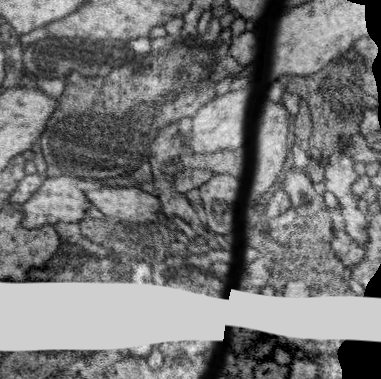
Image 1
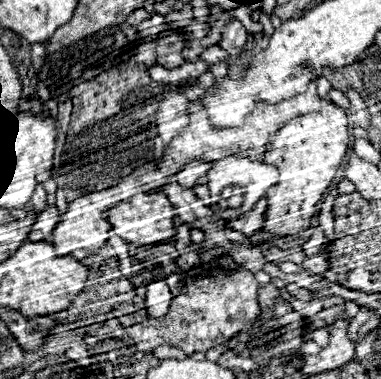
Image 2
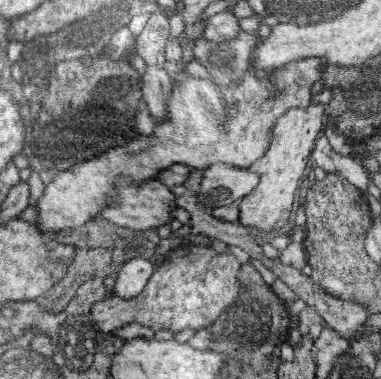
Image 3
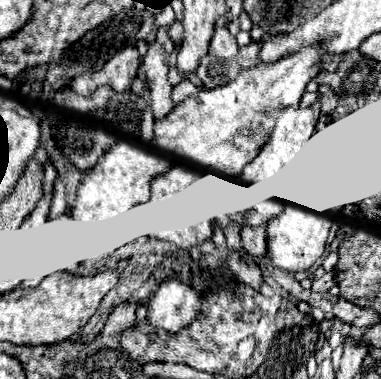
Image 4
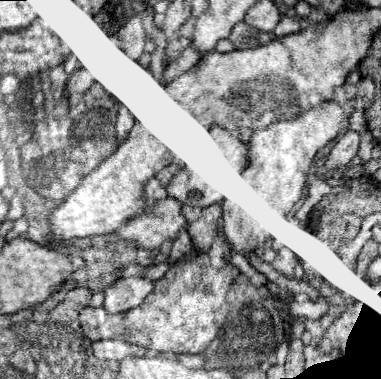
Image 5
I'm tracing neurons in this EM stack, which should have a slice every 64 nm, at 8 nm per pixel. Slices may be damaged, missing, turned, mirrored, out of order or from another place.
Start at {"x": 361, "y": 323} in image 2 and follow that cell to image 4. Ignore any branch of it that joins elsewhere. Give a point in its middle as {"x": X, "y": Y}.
{"x": 347, "y": 359}

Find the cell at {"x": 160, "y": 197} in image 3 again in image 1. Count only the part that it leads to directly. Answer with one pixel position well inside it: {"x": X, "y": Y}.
{"x": 133, "y": 205}

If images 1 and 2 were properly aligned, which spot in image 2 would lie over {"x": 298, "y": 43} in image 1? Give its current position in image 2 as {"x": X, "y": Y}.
{"x": 331, "y": 34}

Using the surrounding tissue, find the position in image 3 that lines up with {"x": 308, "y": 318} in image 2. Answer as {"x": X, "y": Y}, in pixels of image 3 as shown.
{"x": 284, "y": 316}

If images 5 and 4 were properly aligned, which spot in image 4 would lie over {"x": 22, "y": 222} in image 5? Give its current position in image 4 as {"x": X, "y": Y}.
{"x": 55, "y": 212}

